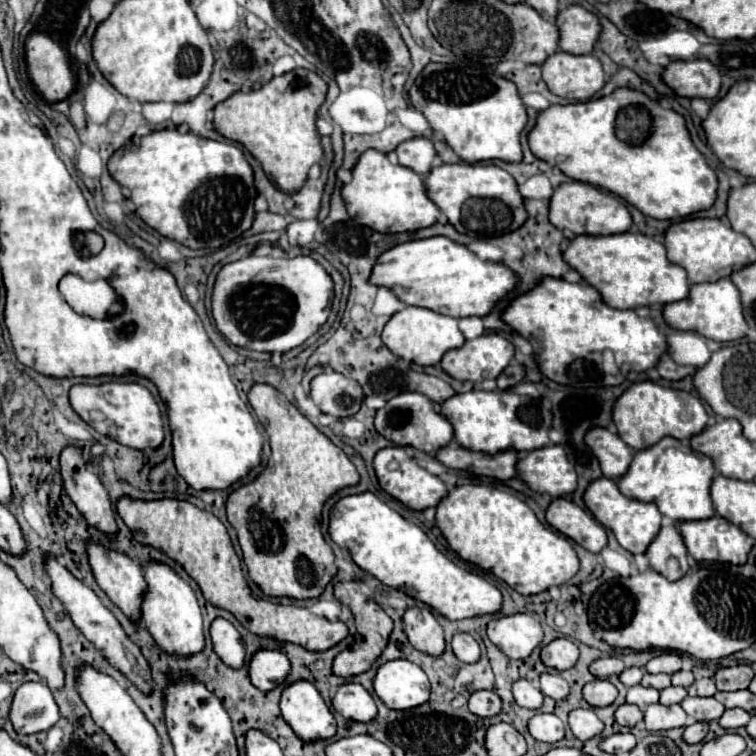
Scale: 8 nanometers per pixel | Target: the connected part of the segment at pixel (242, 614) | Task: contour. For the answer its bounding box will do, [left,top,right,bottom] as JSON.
[118,497,348,651]

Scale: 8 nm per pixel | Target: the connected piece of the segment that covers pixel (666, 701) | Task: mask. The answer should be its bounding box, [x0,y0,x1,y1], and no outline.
[660,687,688,705]

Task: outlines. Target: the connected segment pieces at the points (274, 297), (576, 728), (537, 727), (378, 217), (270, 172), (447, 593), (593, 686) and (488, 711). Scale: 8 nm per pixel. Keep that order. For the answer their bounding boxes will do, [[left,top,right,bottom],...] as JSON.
[[212,255,332,353],[568,709,604,741],[530,713,564,743],[340,149,440,233],[214,69,326,193],[330,491,502,621],[584,679,618,707],[470,691,502,717]]

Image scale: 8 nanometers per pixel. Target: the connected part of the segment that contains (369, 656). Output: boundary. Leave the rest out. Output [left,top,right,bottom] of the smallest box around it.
[334,581,392,679]

